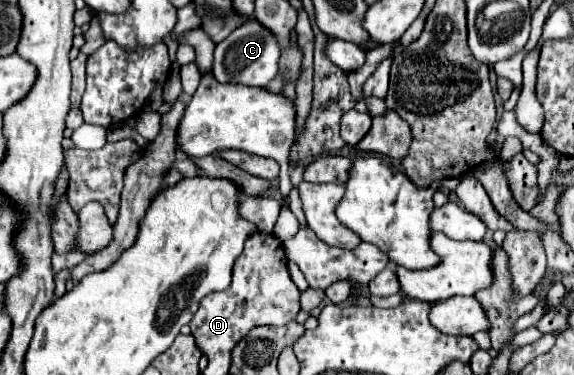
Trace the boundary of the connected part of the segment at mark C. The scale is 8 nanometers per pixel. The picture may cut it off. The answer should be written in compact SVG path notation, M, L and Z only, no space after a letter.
M251 20L231 32L223 42L215 46L213 76L221 84L245 84L245 86L265 86L269 84L279 70L279 44L275 36L261 28L257 20Z

